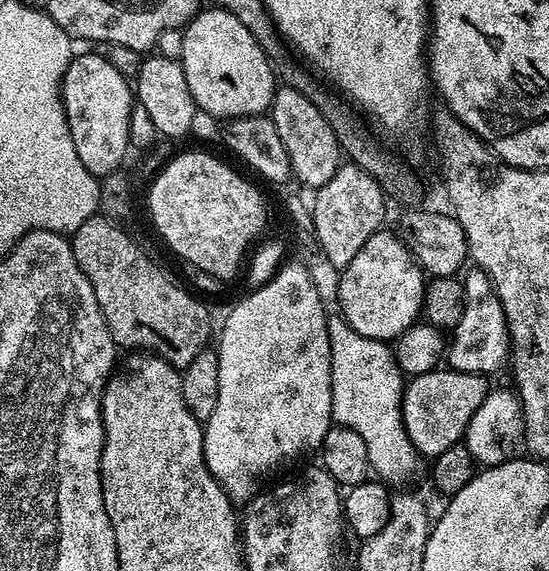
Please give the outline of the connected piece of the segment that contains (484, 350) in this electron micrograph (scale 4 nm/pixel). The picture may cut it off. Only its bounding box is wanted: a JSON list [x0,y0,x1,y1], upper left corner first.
[446,268,510,376]

